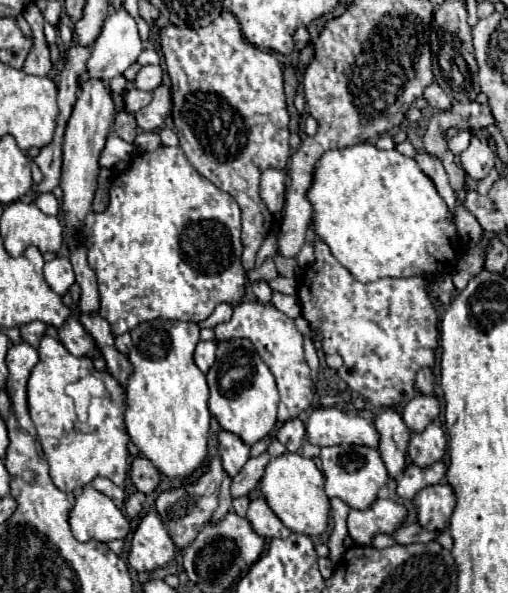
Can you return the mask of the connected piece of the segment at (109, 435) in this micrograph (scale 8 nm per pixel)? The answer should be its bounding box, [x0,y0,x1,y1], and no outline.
[28,337,130,491]

